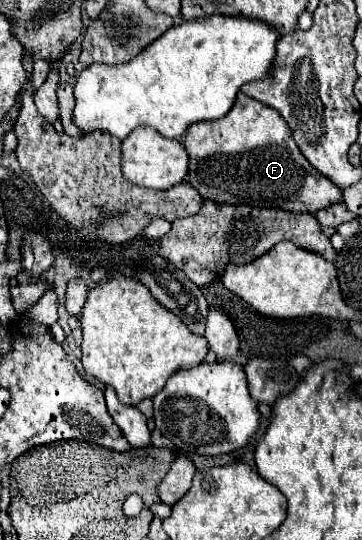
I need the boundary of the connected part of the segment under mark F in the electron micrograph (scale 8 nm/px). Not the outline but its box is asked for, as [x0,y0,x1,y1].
[183,93,343,213]

